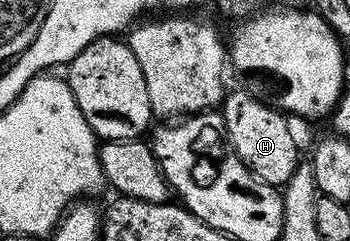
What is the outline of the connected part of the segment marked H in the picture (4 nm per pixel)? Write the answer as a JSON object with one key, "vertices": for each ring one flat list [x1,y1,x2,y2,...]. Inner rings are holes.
{"vertices":[[233,91,220,104,222,126,226,128,225,140,257,179,281,188,292,177,300,162,298,143,294,140,293,129,290,128,291,120,278,108,263,103,249,91]]}

